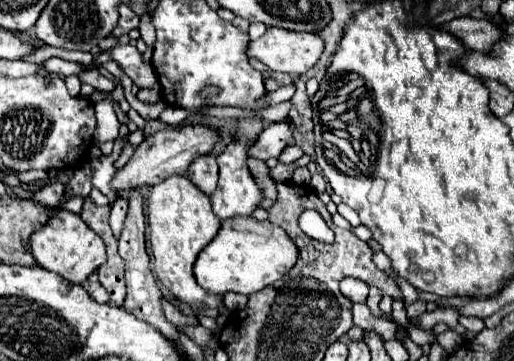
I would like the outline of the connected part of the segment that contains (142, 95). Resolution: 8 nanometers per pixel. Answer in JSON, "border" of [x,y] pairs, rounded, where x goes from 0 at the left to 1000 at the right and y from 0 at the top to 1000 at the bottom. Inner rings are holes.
{"border":[[[304,230],[296,247],[272,247],[265,269],[268,269],[272,280],[284,280],[284,285],[304,285],[307,269],[311,269],[311,235]]]}

